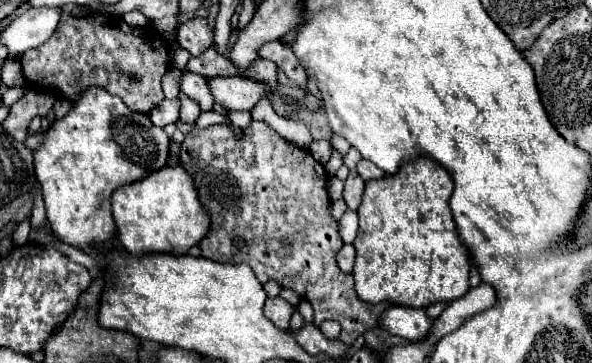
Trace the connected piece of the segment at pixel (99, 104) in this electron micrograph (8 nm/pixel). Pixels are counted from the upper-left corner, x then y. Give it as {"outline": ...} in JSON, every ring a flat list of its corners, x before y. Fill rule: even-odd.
{"outline":[[88,87,80,91,70,111,62,119,54,119,52,125,42,131,42,145,34,149,34,173,42,189,46,203,46,217,54,235,78,249,86,249,92,243,106,243,116,235,116,225,110,213,110,195,124,183,146,177,166,165,170,139,164,129,154,127,144,113,130,111,120,97,108,95,102,87]]}

